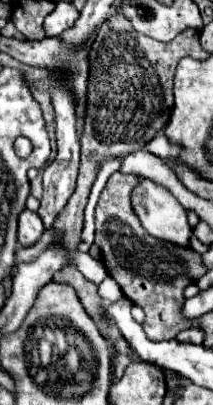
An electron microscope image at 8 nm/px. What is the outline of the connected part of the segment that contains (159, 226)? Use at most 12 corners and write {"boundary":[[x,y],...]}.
{"boundary":[[148,179],[132,207],[152,237],[190,247],[186,211],[170,191]]}

